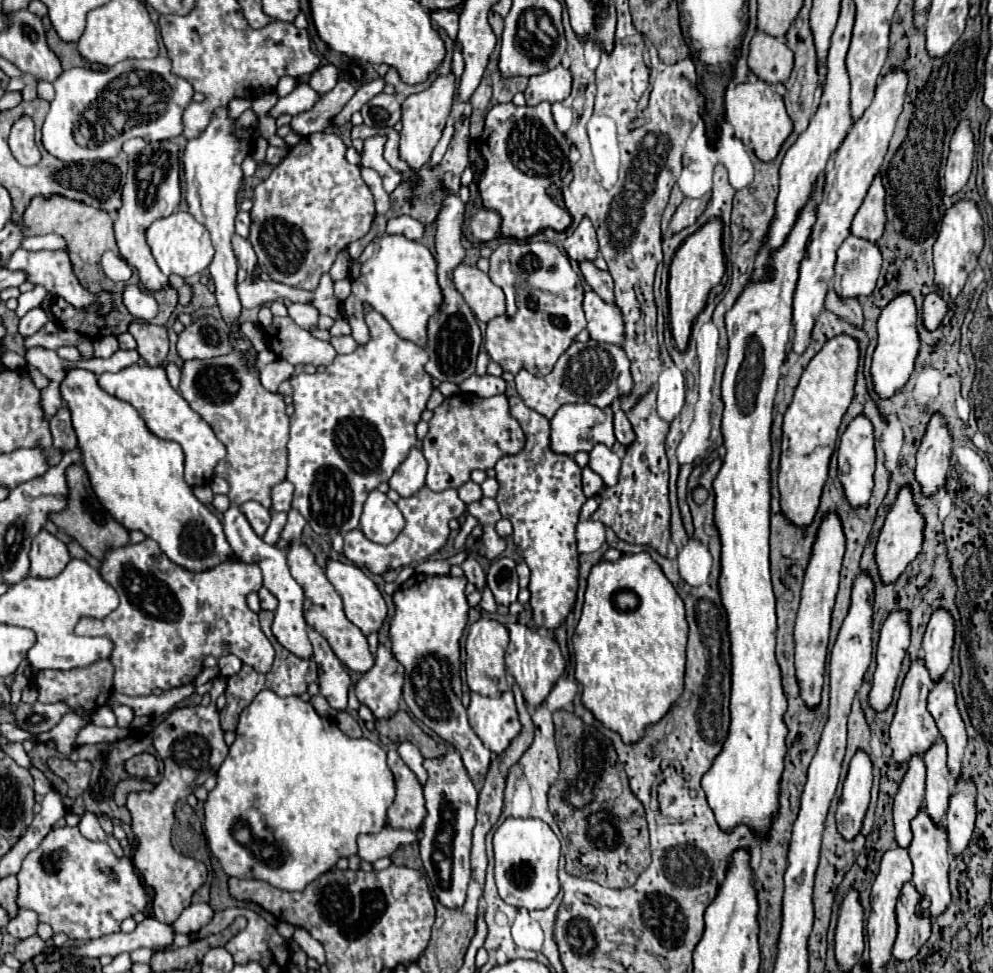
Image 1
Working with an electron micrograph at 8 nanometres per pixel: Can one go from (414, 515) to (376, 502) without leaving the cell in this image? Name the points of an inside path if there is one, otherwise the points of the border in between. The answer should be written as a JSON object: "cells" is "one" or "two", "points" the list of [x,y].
{"cells":"two","points":[[360,528],[365,537],[369,541],[373,541],[373,543],[388,545],[395,541],[406,523],[396,503]]}

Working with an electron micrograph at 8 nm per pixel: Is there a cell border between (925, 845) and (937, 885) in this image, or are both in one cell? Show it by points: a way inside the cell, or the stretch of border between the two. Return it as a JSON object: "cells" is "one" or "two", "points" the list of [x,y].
{"cells":"one","points":[[933,865]]}

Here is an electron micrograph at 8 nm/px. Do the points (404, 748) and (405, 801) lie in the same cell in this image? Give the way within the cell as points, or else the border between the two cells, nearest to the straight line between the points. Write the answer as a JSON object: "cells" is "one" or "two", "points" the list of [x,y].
{"cells":"two","points":[[396,747],[401,759],[415,773],[422,786]]}

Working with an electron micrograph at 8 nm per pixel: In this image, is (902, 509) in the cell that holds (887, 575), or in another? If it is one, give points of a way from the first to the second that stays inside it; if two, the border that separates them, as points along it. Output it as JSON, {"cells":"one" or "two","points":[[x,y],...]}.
{"cells":"one","points":[[889,575]]}

